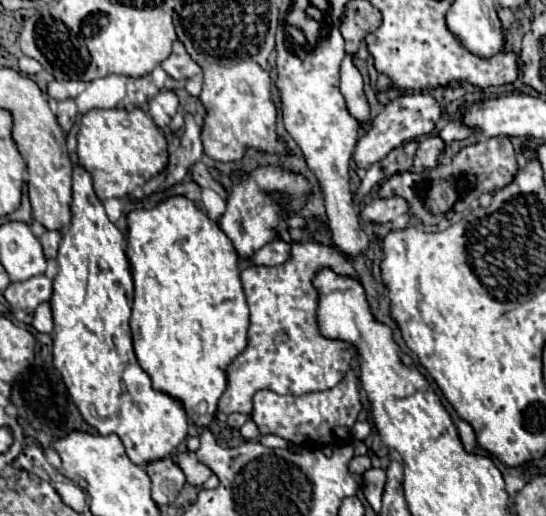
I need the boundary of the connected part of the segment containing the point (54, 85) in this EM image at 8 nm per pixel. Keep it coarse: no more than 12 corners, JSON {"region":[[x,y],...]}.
{"region":[[54,80],[48,96],[56,100],[76,98],[88,84]]}

